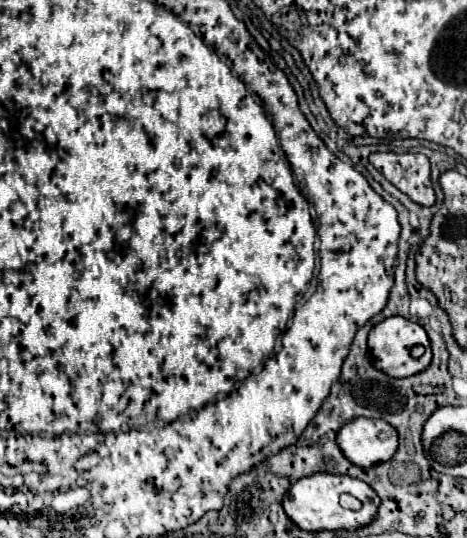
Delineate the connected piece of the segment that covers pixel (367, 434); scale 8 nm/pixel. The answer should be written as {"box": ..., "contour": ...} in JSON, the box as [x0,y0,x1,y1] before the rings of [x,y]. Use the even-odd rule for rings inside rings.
{"box":[336,418,398,468],"contour":[[[354,418],[338,430],[336,442],[352,464],[370,468],[394,456],[398,450],[398,432],[386,420]]]}

